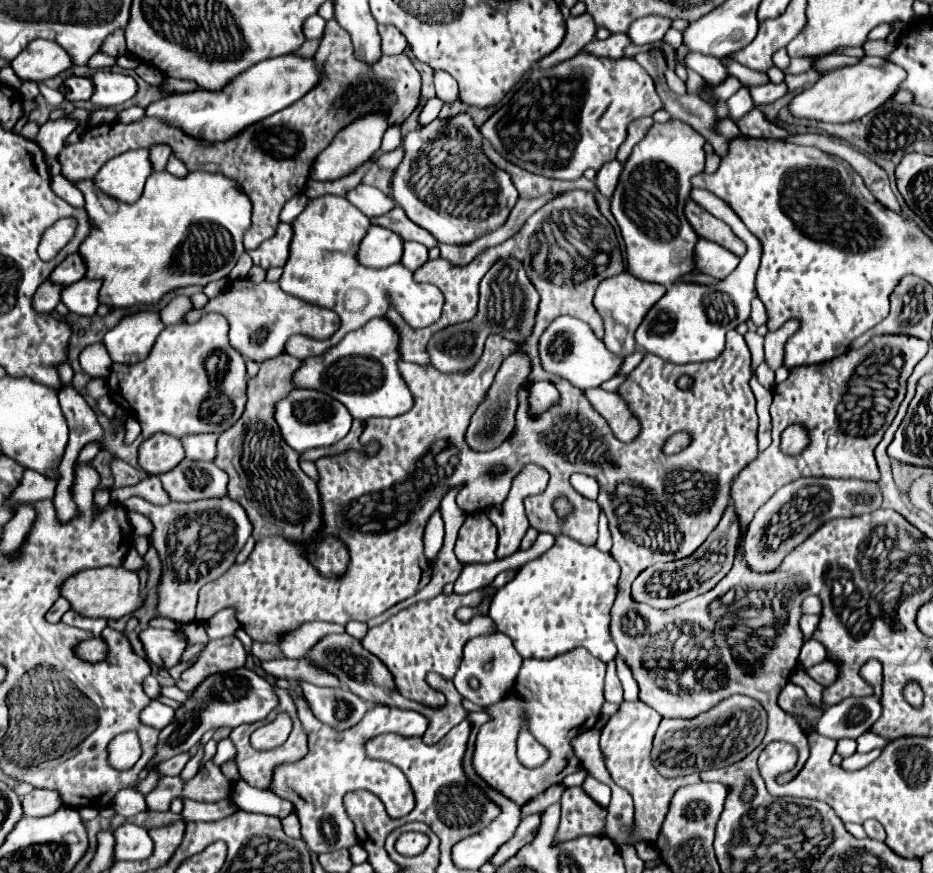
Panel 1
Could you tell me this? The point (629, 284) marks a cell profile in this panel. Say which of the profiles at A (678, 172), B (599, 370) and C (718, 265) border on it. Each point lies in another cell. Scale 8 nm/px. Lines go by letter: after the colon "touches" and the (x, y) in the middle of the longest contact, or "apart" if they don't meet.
A: touches (643, 279)
B: touches (611, 351)
C: apart

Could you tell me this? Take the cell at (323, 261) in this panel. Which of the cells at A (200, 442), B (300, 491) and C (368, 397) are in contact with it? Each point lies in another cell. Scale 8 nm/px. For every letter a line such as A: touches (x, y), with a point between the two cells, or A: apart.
A: apart
B: touches (293, 356)
C: touches (343, 338)

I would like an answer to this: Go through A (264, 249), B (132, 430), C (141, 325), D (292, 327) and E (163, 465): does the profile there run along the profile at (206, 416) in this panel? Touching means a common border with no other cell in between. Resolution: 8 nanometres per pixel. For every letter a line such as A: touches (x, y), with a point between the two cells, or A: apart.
A: apart
B: touches (138, 422)
C: touches (147, 356)
D: touches (228, 330)
E: touches (162, 433)

